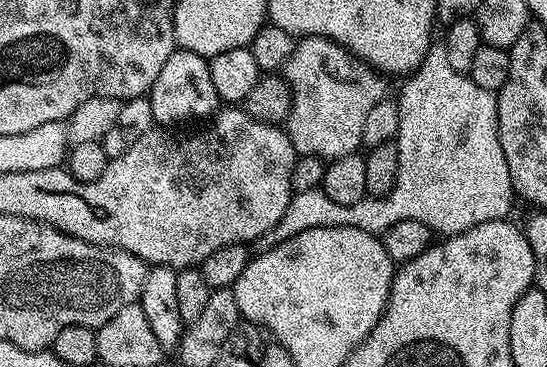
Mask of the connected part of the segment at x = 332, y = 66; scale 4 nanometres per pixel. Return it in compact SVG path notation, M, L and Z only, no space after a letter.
M301 37L290 59L286 59L282 76L292 92L286 132L299 156L335 159L361 148L366 115L374 103L386 97L385 78L377 70L328 37Z

